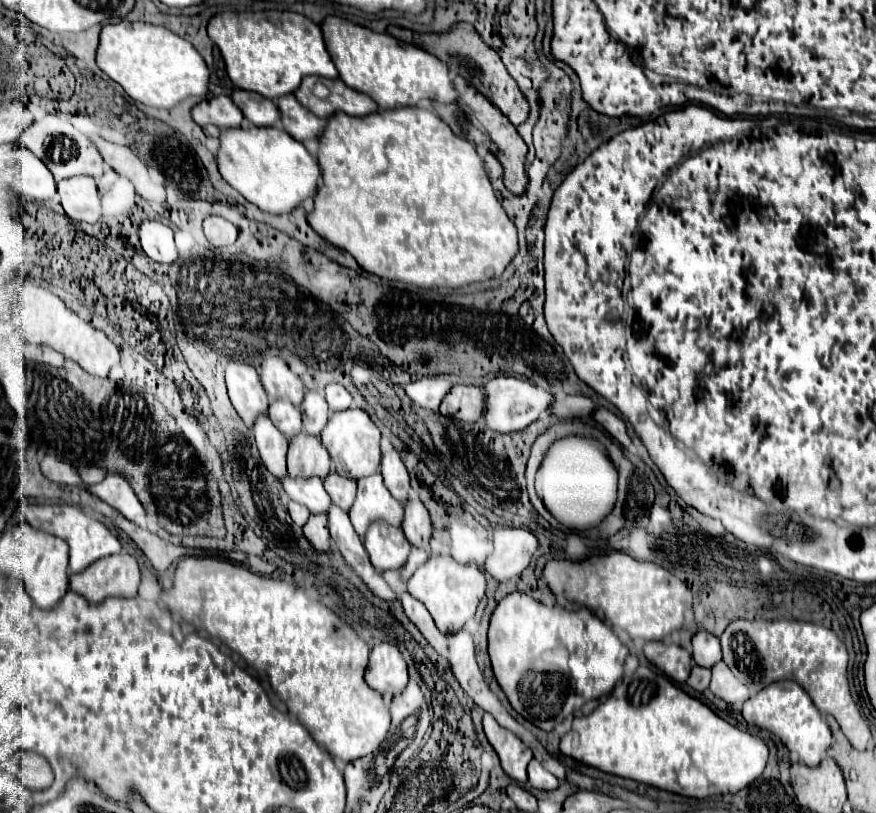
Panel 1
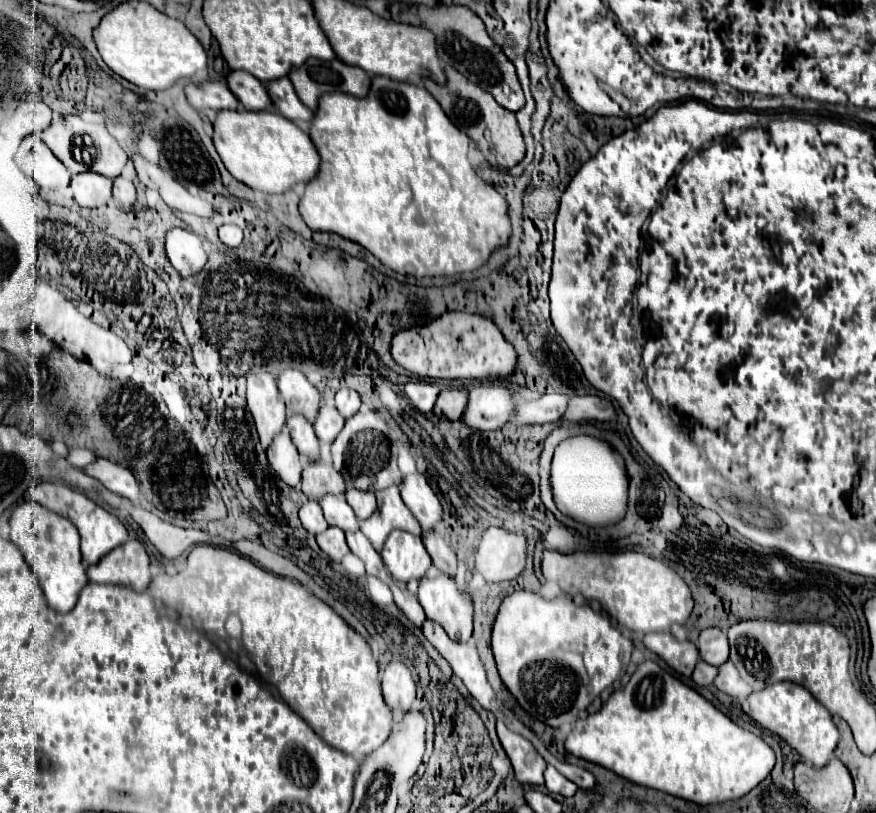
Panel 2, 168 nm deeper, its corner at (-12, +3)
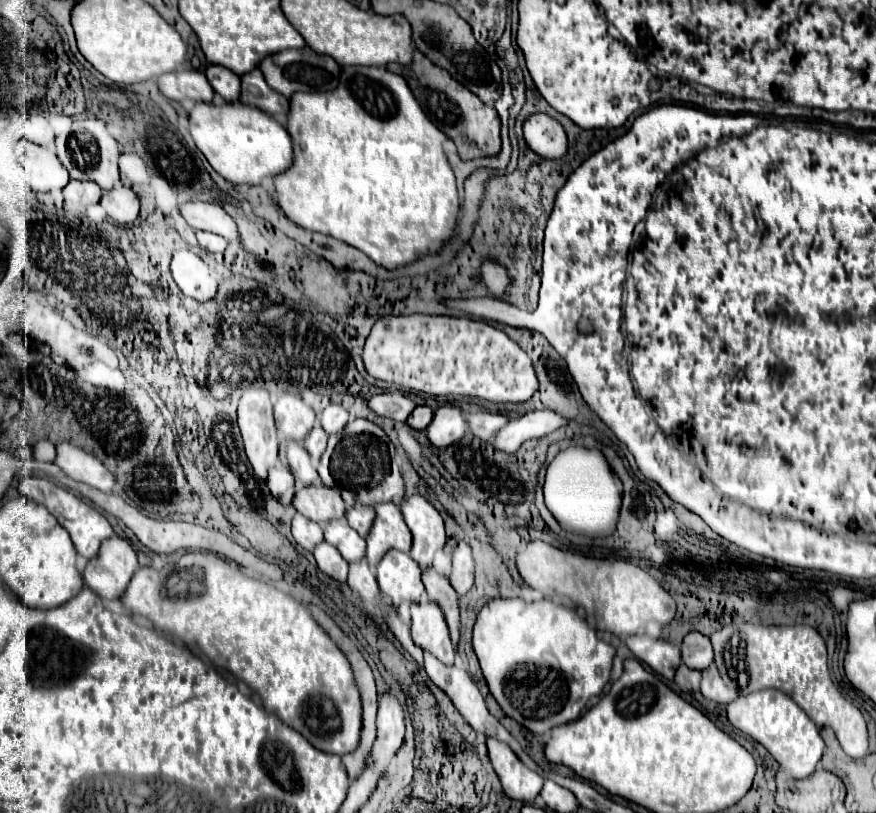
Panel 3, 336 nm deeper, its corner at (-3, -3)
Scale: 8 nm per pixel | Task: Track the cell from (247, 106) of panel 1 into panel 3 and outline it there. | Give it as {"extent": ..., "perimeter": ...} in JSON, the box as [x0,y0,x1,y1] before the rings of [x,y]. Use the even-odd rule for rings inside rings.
{"extent":[206,65,240,101],"perimeter":[[[208,65],[206,77],[212,85],[212,89],[224,99],[224,101],[236,101],[240,97],[240,77],[234,75],[228,67]]]}

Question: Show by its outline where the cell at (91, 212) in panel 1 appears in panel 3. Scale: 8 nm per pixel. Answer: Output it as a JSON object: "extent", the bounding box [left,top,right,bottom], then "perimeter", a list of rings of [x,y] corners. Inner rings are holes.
{"extent":[64,181,100,209],"perimeter":[[[70,181],[64,187],[64,199],[68,207],[84,209],[86,205],[100,201],[100,187],[90,181]]]}

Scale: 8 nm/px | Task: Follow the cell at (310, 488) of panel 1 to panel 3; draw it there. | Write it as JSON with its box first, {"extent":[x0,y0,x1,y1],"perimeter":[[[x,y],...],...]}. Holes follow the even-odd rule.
{"extent":[324,519,366,563],"perimeter":[[[346,519],[326,523],[324,537],[342,553],[348,563],[356,563],[358,559],[366,557],[366,541],[346,523]]]}

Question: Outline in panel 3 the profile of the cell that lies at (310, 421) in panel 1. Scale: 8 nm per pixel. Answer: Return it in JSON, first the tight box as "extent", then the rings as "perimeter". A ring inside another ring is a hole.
{"extent":[304,423,328,463],"perimeter":[[[316,423],[314,429],[310,431],[310,435],[304,439],[304,447],[306,447],[306,451],[310,453],[310,457],[312,457],[314,463],[320,461],[324,449],[326,449],[326,439],[328,439],[328,435],[322,431],[322,427],[320,427],[318,423]]]}

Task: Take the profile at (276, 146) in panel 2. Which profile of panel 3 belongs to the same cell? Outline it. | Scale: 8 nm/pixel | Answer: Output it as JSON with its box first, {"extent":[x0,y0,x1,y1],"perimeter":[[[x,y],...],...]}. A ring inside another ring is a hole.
{"extent":[188,103,292,185],"perimeter":[[[194,103],[190,115],[188,115],[188,131],[196,143],[196,147],[204,153],[204,157],[208,159],[208,163],[214,167],[216,173],[220,173],[224,179],[240,185],[258,185],[262,181],[262,177],[274,177],[282,171],[286,171],[292,165],[292,141],[290,135],[286,133],[286,129],[272,117],[266,115],[264,111],[258,111],[256,107],[246,107],[244,103],[222,103],[222,105],[214,105],[214,103]]]}

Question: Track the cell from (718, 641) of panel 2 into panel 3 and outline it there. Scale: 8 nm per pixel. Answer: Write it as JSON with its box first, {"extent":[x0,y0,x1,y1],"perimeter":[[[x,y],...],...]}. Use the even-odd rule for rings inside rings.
{"extent":[682,631,714,671],"perimeter":[[[692,631],[682,641],[682,661],[698,671],[706,669],[714,661],[710,639],[698,631]]]}

